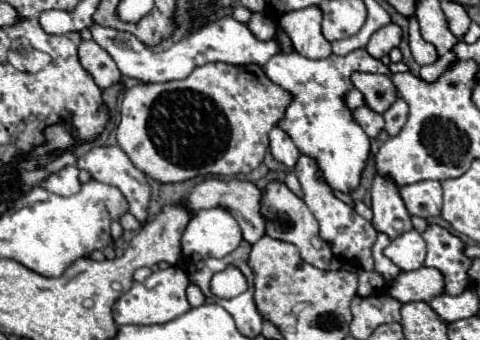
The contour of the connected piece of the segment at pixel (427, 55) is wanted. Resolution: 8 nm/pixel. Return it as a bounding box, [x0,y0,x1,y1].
[409,17,437,65]

